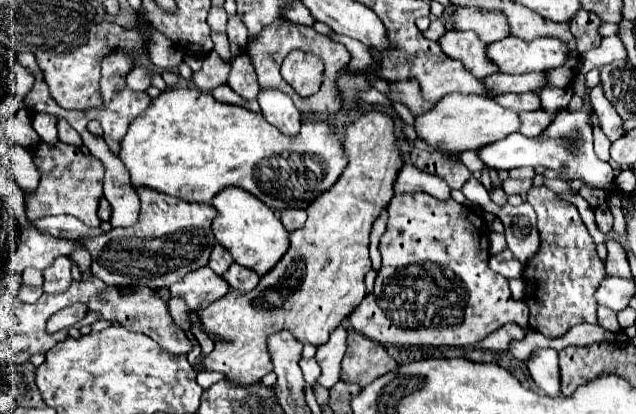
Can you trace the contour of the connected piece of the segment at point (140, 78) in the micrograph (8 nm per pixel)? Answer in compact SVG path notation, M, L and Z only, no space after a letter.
M134 68L128 76L126 76L126 84L128 88L134 91L146 91L150 80L146 78L146 70L144 68Z

